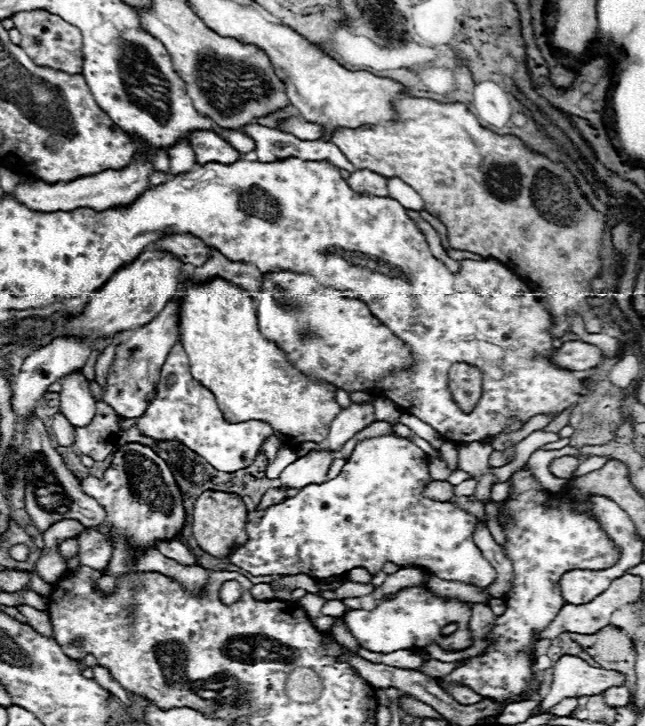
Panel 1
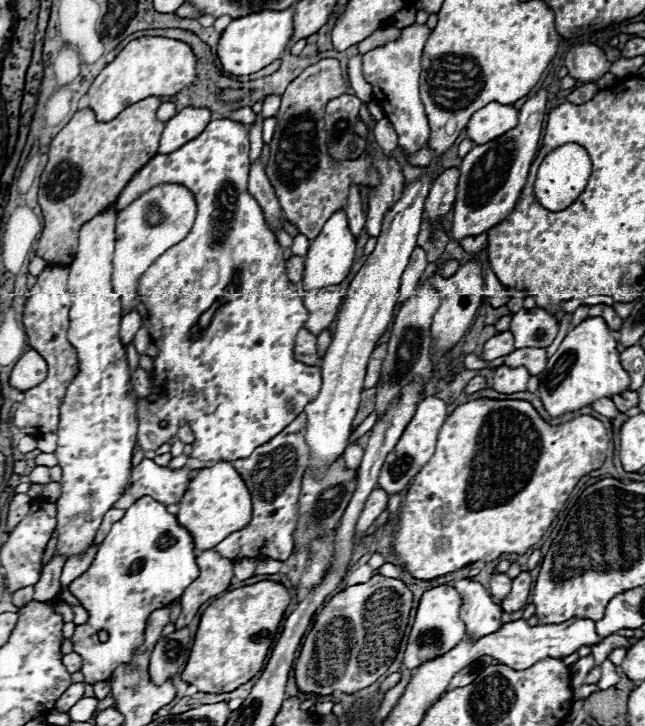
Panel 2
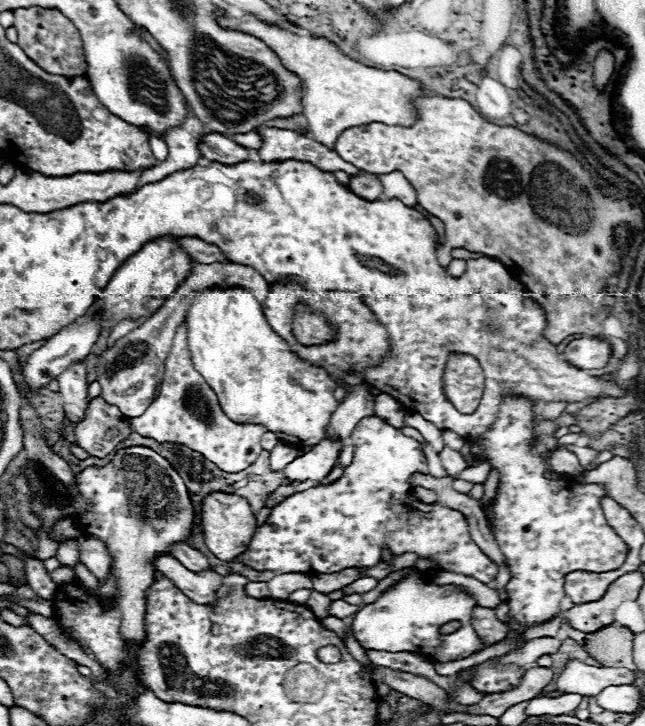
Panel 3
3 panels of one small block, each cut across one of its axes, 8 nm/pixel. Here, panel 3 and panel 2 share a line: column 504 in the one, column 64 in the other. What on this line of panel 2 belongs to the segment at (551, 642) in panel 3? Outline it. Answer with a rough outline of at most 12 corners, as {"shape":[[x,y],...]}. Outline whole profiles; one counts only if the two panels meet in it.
{"shape":[[76,652],[64,654],[62,662],[70,674],[82,668]]}

